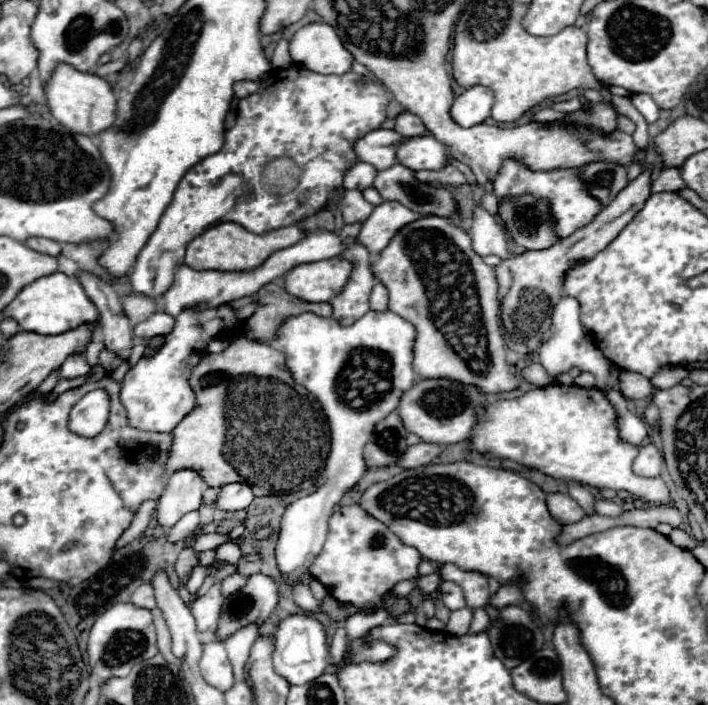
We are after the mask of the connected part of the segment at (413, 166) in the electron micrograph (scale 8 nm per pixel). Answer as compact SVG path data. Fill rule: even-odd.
M434 136L424 138L408 138L398 148L398 162L408 166L410 170L442 170L448 166L450 152L448 148L438 142Z

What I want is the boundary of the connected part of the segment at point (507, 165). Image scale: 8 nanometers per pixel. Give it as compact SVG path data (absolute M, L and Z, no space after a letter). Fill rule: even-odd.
M508 160L504 162L502 170L498 172L498 178L494 180L494 194L504 200L516 194L532 194L536 198L548 198L550 206L552 206L552 216L556 220L554 228L556 234L560 234L560 238L566 238L568 234L572 234L576 228L584 226L586 222L590 222L598 210L602 208L600 202L596 202L596 198L592 198L586 190L586 186L580 182L578 178L580 170L552 170L552 172L532 172L528 170L524 164Z

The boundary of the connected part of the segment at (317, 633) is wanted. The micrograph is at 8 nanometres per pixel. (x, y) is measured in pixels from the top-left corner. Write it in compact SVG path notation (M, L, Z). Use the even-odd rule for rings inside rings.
M298 614L288 616L278 624L278 630L274 632L276 650L274 650L274 670L284 676L290 684L308 684L324 674L324 668L328 666L328 644L326 644L326 632L322 624L310 616L310 614Z

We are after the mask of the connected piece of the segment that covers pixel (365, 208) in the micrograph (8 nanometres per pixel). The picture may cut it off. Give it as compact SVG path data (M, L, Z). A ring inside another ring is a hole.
M340 188L340 210L342 210L342 216L344 216L344 222L366 222L368 216L372 214L372 204L368 204L362 196L362 190L346 190L346 188Z

